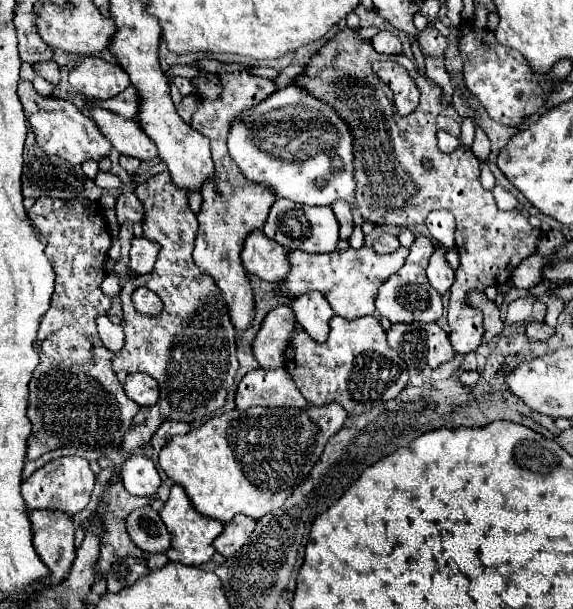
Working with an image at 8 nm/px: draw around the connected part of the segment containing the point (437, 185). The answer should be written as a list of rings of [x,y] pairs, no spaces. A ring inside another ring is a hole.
[[[345,28],[333,40],[329,40],[327,46],[323,46],[317,56],[313,56],[313,60],[305,68],[305,74],[295,76],[295,80],[297,80],[295,82],[297,86],[305,88],[309,94],[319,98],[321,102],[333,106],[337,110],[337,114],[351,124],[353,136],[355,136],[355,178],[357,178],[355,198],[357,198],[359,212],[367,222],[373,222],[373,224],[389,222],[389,224],[397,224],[397,226],[423,224],[427,214],[433,210],[449,210],[455,216],[455,228],[461,234],[461,236],[455,236],[455,246],[457,246],[459,256],[461,256],[461,266],[455,272],[455,282],[451,286],[451,298],[449,298],[449,306],[447,306],[449,338],[451,338],[453,350],[457,354],[473,352],[481,344],[481,338],[483,338],[483,312],[473,308],[473,306],[467,306],[467,294],[471,290],[483,292],[489,286],[501,286],[501,284],[509,282],[509,278],[511,278],[513,270],[519,266],[519,262],[537,252],[537,242],[541,240],[543,232],[539,228],[533,228],[529,224],[529,220],[519,210],[503,212],[495,206],[493,194],[487,192],[479,182],[479,162],[471,150],[457,148],[451,154],[443,154],[439,150],[435,134],[439,130],[445,130],[451,136],[459,136],[461,118],[453,106],[443,106],[439,102],[441,88],[437,84],[421,78],[417,74],[417,66],[409,58],[377,54],[369,42],[363,42],[357,36],[357,30]],[[375,60],[399,62],[409,72],[409,76],[413,78],[413,82],[421,94],[419,106],[411,114],[407,114],[407,116],[397,114],[391,88],[385,82],[381,82],[375,76],[375,72],[371,70],[371,64]],[[345,76],[361,76],[361,80],[365,80],[365,82],[361,82],[359,88],[353,88],[353,86],[345,84]],[[423,158],[427,158],[431,162],[431,168],[423,166]]]

